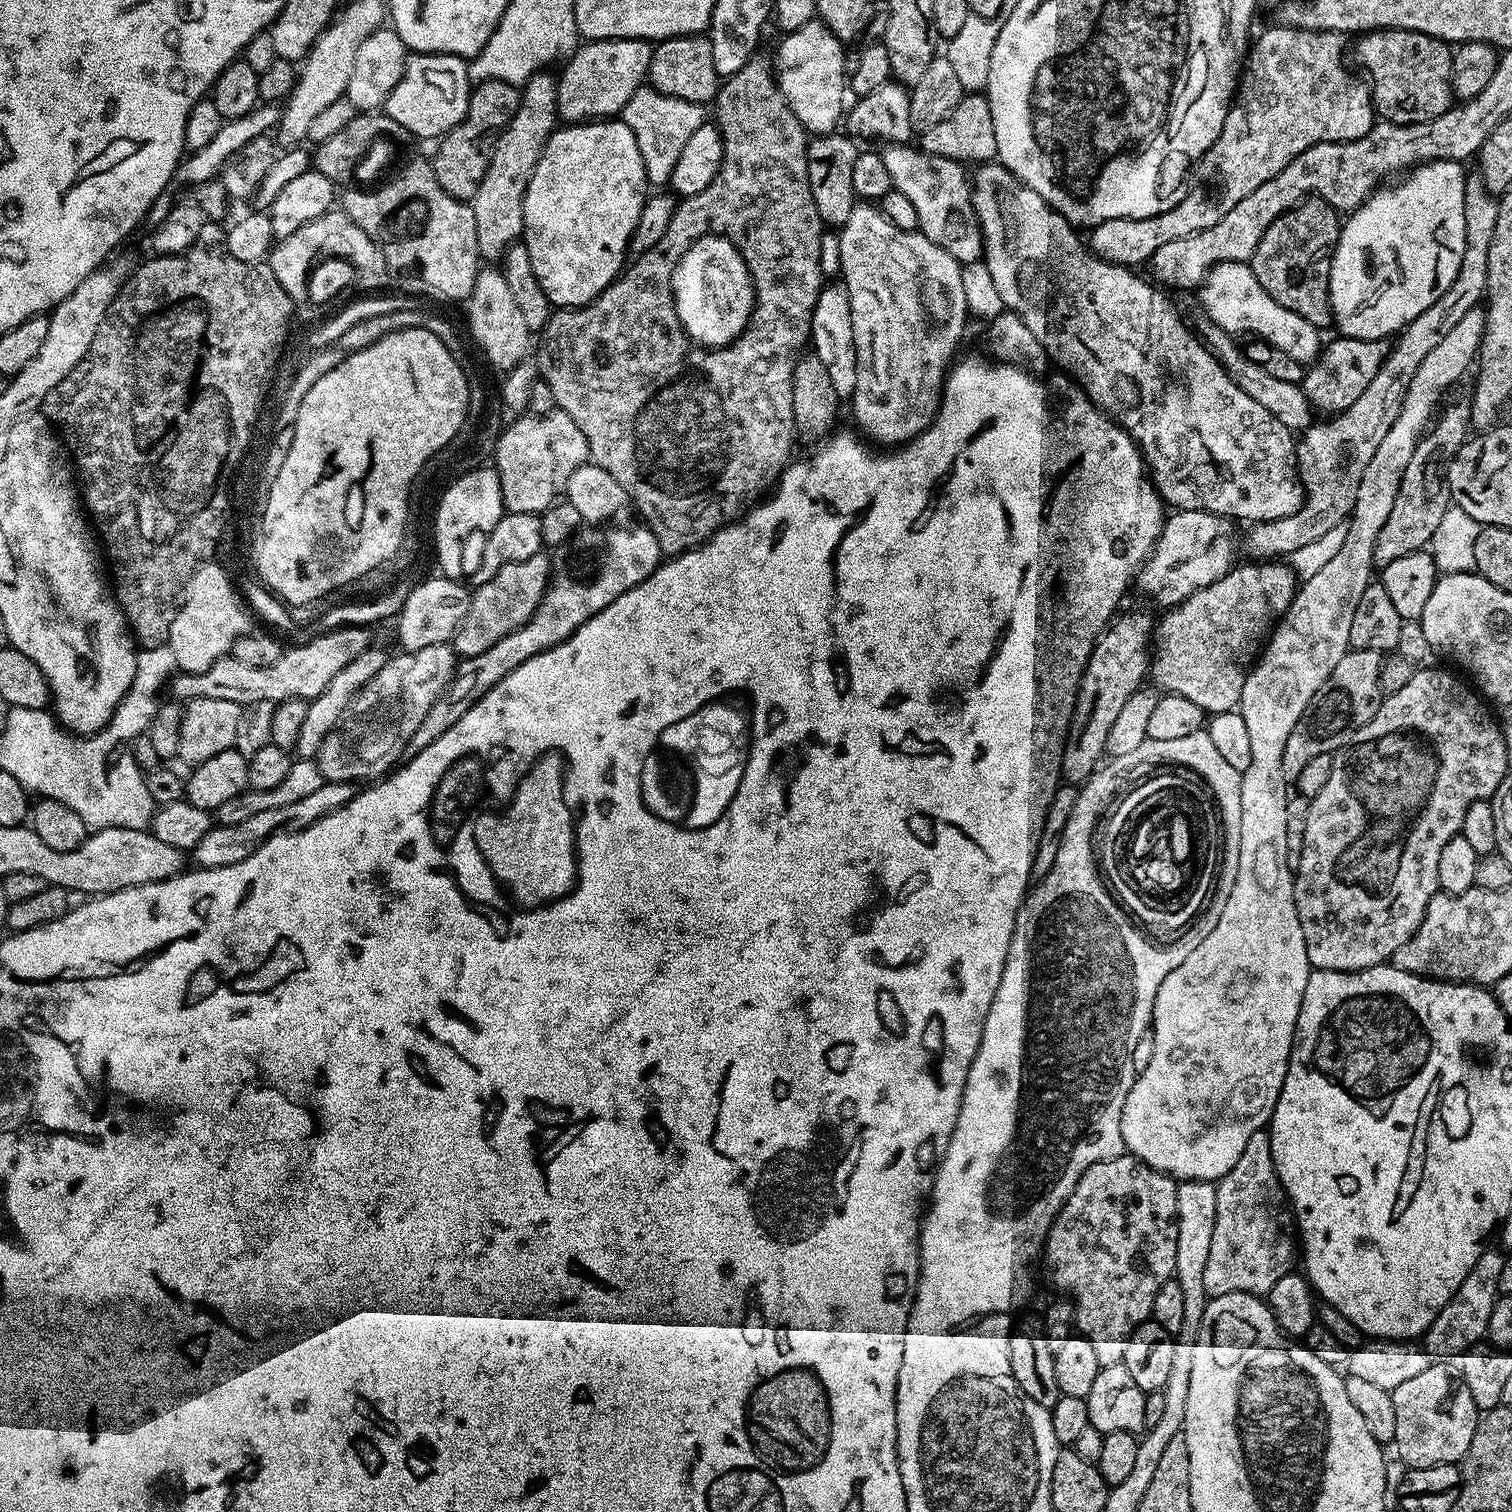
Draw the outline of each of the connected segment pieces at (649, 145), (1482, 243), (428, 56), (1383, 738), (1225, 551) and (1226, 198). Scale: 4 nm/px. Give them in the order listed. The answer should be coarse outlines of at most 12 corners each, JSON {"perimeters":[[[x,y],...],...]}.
{"perimeters":[[[634,90],[622,119],[646,181],[664,186],[705,105]],[[1464,178],[1458,278],[1345,412],[1303,429],[1304,505],[1242,552],[1288,558],[1347,521],[1422,358],[1485,299],[1498,200]],[[409,55],[382,109],[435,141],[468,109],[465,57]],[[1455,671],[1332,756],[1292,885],[1313,969],[1410,942],[1509,775]],[[1176,510],[1136,573],[1161,609],[1237,563],[1227,516]],[[1266,29],[1173,208],[1110,218],[1108,264],[1215,226],[1322,142],[1374,123],[1345,37]]]}

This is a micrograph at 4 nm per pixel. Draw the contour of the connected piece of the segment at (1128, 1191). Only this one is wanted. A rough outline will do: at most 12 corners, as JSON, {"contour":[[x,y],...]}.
{"contour":[[1094,1162],[1042,1261],[1101,1368],[1174,1276],[1177,1181]]}

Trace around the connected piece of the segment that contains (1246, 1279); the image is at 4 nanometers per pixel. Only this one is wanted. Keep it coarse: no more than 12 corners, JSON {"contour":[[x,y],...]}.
{"contour":[[1272,1138],[1216,1184],[1206,1294],[1263,1297],[1293,1271]]}

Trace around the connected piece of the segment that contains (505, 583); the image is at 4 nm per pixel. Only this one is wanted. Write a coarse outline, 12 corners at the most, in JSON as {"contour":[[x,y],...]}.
{"contour":[[543,551],[502,566],[472,592],[457,657],[490,650],[542,602]]}

